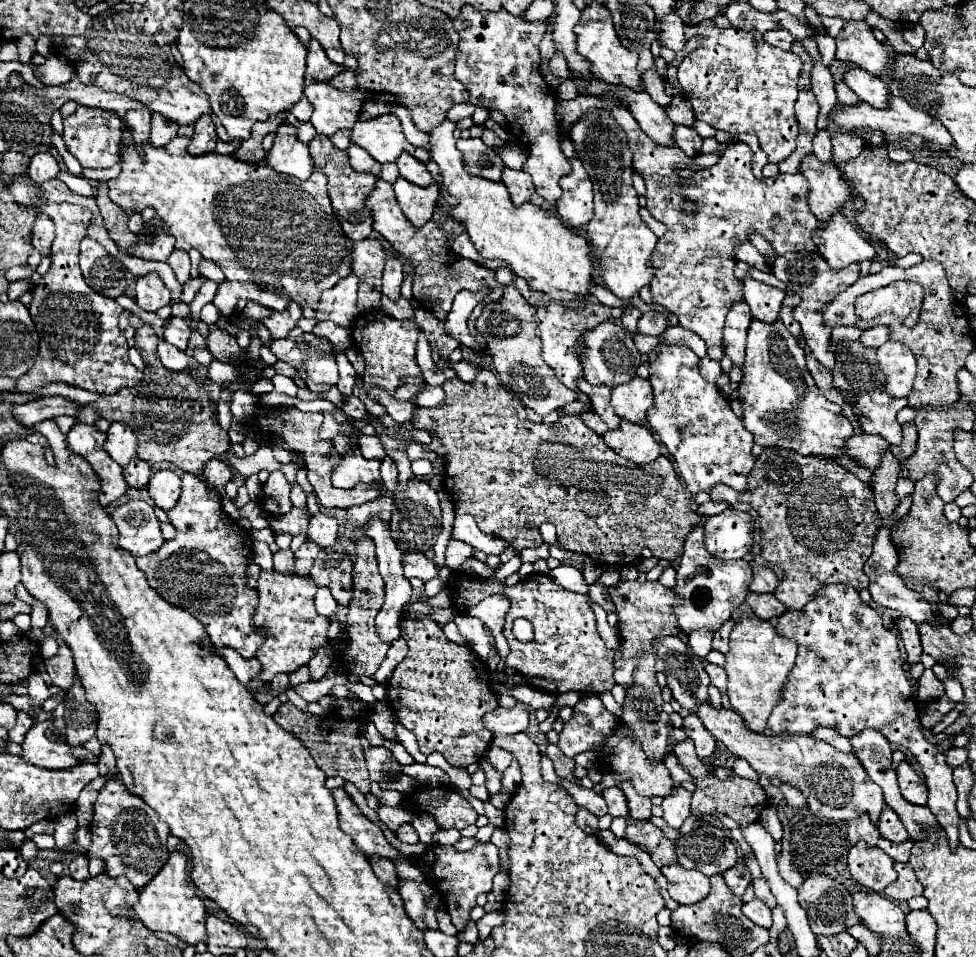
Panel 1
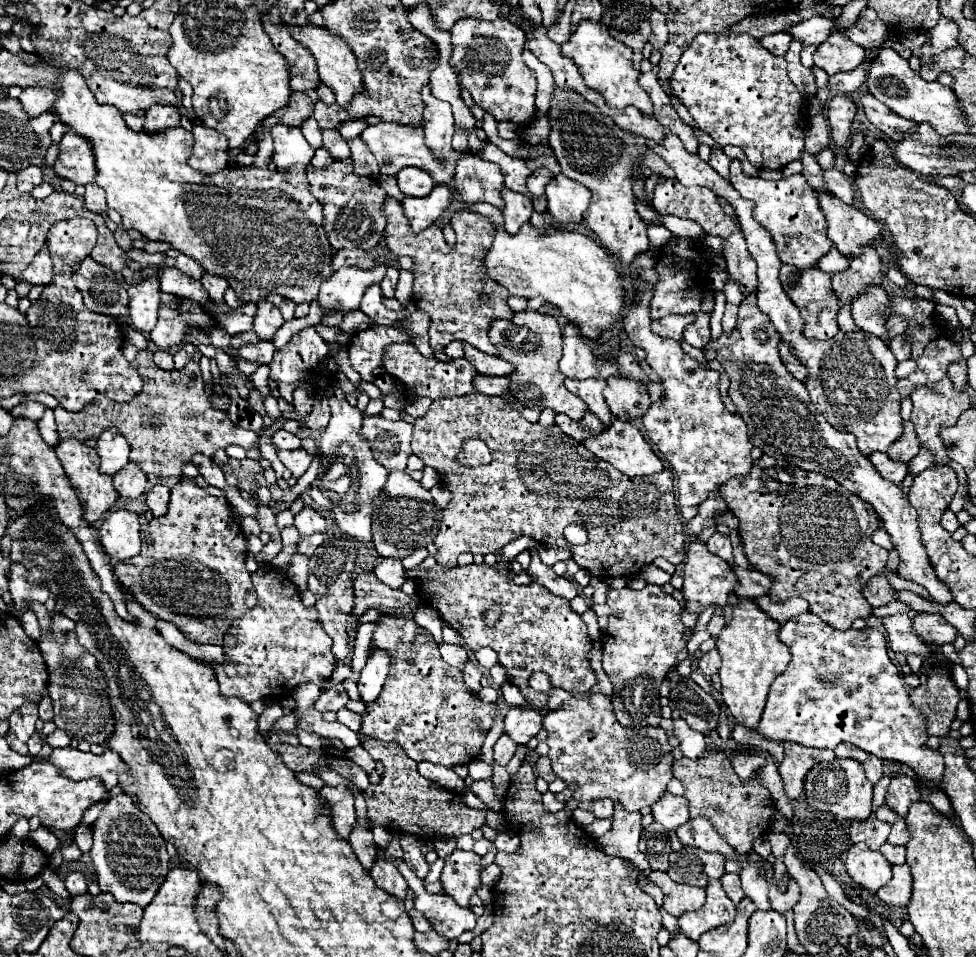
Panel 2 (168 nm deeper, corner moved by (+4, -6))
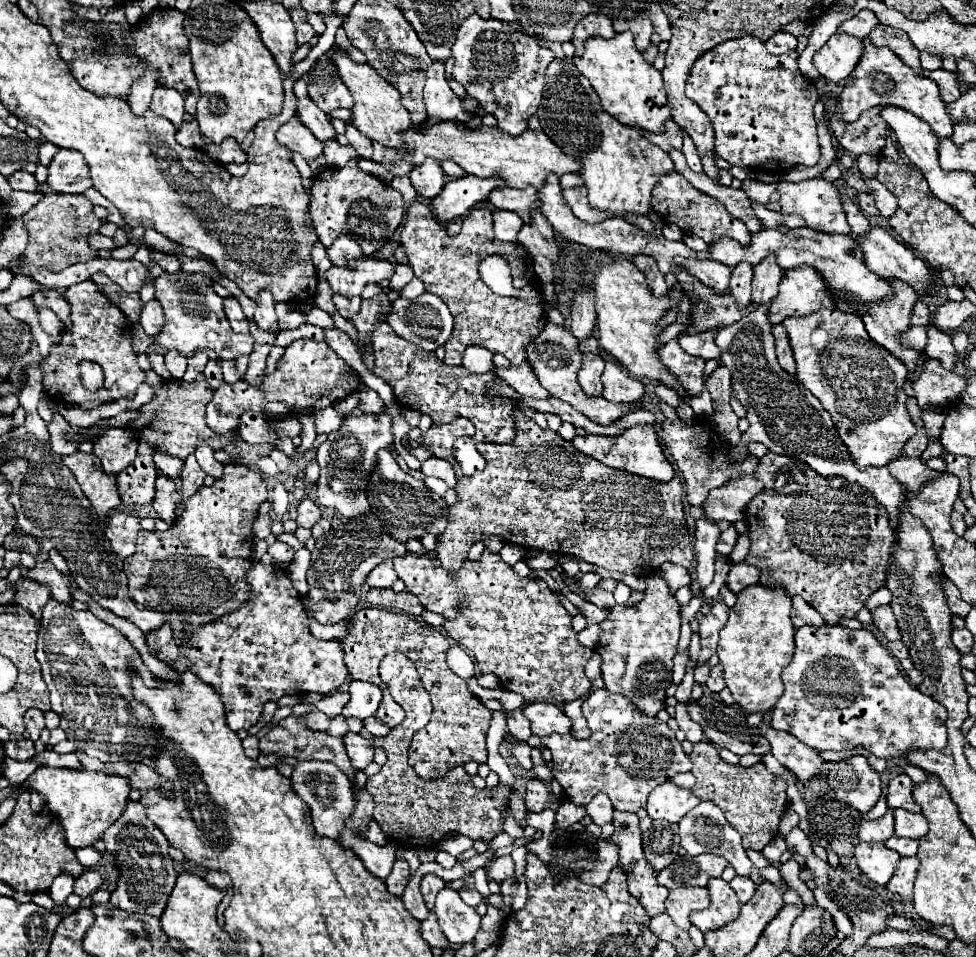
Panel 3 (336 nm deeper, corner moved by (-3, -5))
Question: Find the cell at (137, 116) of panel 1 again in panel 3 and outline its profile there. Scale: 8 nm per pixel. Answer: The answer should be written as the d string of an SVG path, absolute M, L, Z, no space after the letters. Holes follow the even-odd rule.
M145 67L145 77L139 77L131 85L131 93L127 101L137 115L143 115L149 109L149 101L151 101L153 89L157 87L157 79L159 79L159 73L153 67Z

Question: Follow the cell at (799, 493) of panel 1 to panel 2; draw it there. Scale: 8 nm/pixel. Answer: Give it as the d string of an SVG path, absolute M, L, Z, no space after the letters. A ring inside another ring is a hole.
M772 456L756 460L750 474L728 480L718 488L718 494L740 520L740 538L750 564L772 578L772 588L768 592L772 602L802 596L810 604L812 614L838 630L848 630L856 618L872 614L872 606L862 596L862 586L886 566L888 550L872 542L872 534L880 524L868 502L840 488L840 484L826 476L778 462Z

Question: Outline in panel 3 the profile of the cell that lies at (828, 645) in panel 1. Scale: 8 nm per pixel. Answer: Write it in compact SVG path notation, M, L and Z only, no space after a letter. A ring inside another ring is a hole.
M841 625L799 627L795 631L793 661L781 673L785 691L779 697L771 727L789 731L811 749L855 749L867 747L877 757L903 757L907 749L943 749L947 745L945 719L947 711L941 703L923 695L897 669L893 655L867 629L847 629Z

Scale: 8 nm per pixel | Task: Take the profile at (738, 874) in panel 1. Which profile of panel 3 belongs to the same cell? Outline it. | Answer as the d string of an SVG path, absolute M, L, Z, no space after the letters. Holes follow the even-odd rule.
M733 877L733 881L729 883L731 889L737 893L737 899L741 903L747 903L751 897L753 897L753 891L755 891L755 883L749 879L749 877Z

